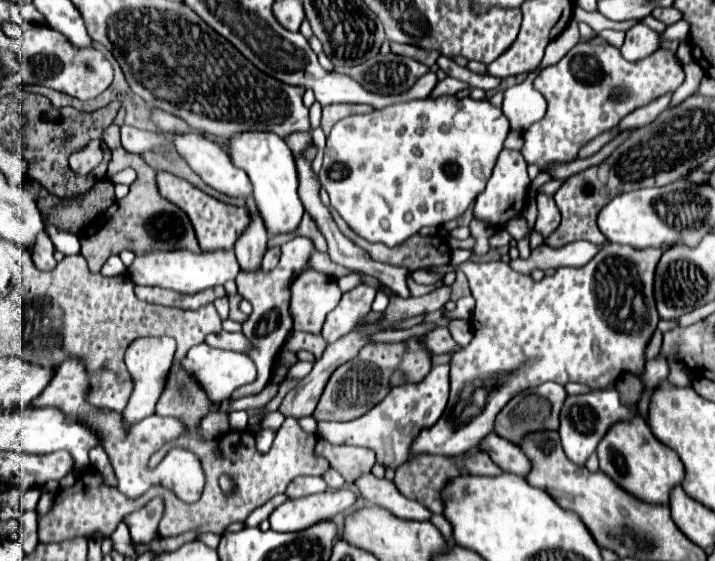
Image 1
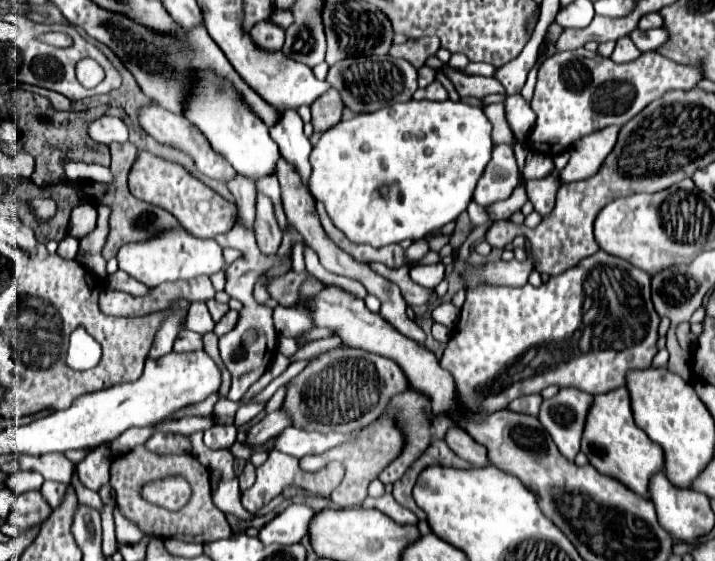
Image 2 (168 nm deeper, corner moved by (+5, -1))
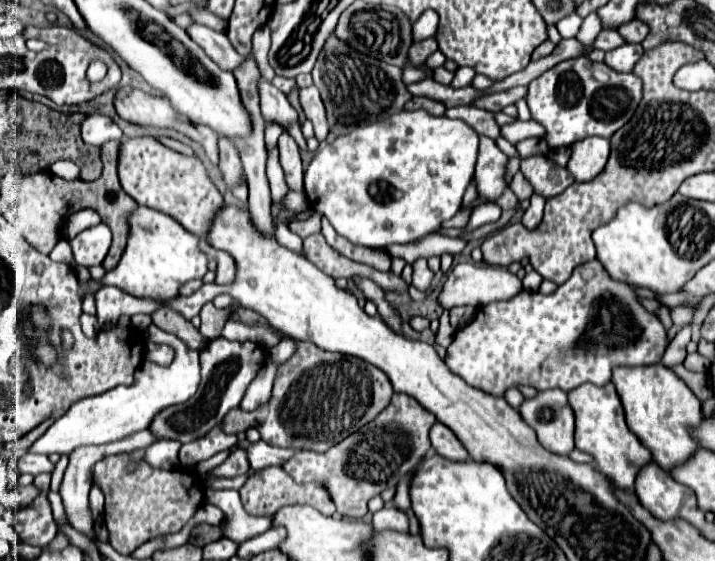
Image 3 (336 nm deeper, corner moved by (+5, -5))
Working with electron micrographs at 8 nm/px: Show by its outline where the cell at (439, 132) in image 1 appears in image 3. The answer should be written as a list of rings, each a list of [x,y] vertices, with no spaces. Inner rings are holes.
[[[403,110],[399,114],[393,114],[391,118],[385,118],[385,120],[379,120],[379,122],[371,122],[367,126],[357,126],[349,134],[333,138],[331,142],[329,140],[321,142],[317,152],[315,152],[315,156],[313,156],[313,160],[311,160],[311,164],[309,164],[309,168],[307,168],[307,172],[305,172],[305,196],[307,196],[307,202],[309,202],[311,210],[317,210],[319,214],[323,214],[341,236],[345,236],[349,242],[353,242],[357,246],[387,248],[391,244],[419,242],[421,238],[429,236],[431,232],[439,230],[445,220],[453,218],[461,210],[463,194],[465,194],[465,190],[471,184],[473,174],[475,174],[477,152],[479,152],[479,134],[467,122],[453,120],[453,118],[447,118],[447,116],[433,116],[433,114],[427,114],[427,110],[413,110],[413,112]]]

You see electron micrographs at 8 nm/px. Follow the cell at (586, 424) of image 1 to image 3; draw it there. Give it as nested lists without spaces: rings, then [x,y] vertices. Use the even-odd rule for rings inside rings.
[[[545,390],[533,400],[525,400],[519,408],[525,422],[537,432],[537,438],[547,450],[567,456],[573,448],[575,414],[569,404],[567,392]]]

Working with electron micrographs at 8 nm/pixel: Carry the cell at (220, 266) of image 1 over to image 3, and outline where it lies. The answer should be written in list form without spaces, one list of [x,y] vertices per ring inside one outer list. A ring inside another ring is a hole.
[[[139,206],[129,216],[129,224],[131,224],[131,232],[129,232],[127,248],[119,264],[105,274],[103,284],[115,284],[137,298],[169,300],[177,296],[181,284],[193,278],[203,278],[207,274],[209,258],[199,250],[199,238],[187,232],[171,216],[153,208]]]

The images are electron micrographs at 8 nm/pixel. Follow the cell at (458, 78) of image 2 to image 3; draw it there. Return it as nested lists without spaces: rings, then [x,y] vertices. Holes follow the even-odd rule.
[[[511,88],[511,90],[501,90],[501,92],[491,92],[491,94],[481,94],[479,98],[475,98],[473,106],[489,110],[489,112],[499,112],[503,110],[507,104],[515,104],[519,98],[525,98],[527,88]]]

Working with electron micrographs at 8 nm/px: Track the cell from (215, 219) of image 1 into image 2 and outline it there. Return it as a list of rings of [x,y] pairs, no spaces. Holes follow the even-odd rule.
[[[147,150],[137,152],[137,158],[129,172],[129,190],[135,198],[171,212],[179,220],[179,224],[197,238],[215,238],[217,234],[227,232],[237,218],[235,204],[221,198],[177,162],[169,162]]]

